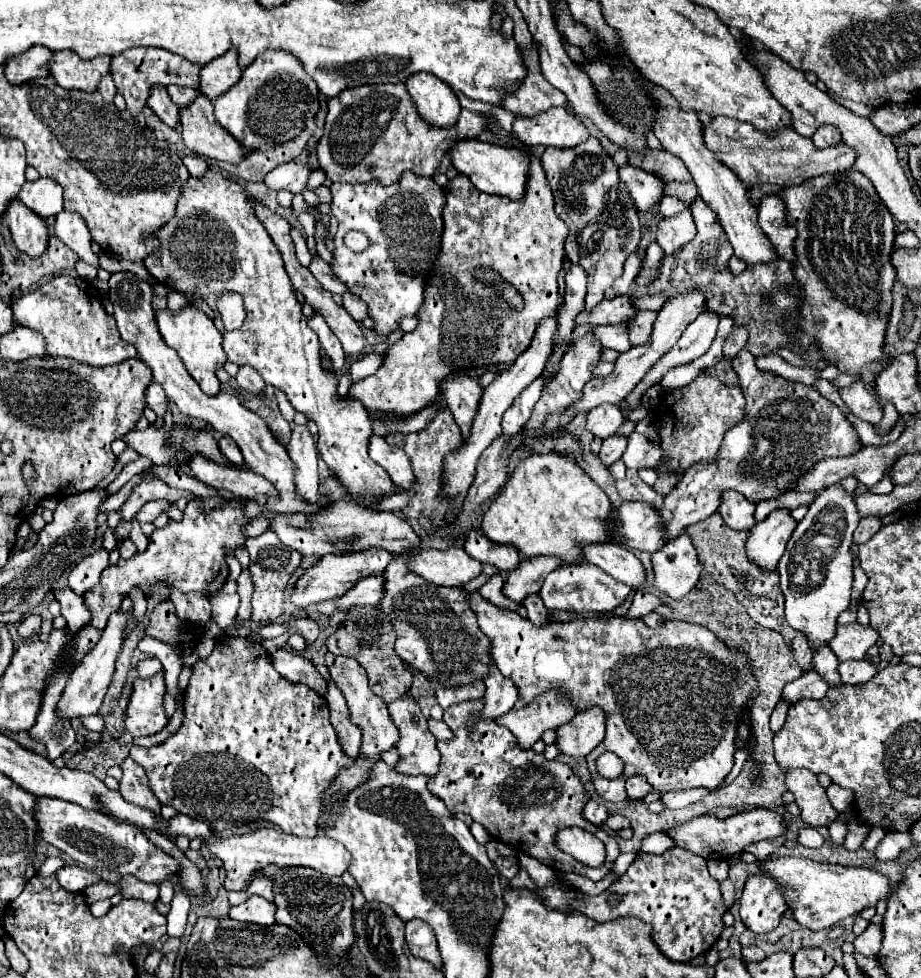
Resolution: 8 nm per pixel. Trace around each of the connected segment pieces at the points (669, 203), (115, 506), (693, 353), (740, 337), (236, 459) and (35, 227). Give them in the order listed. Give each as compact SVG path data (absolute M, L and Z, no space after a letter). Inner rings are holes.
M664 197L664 199L658 203L658 207L660 207L660 213L662 213L664 217L672 217L672 215L680 213L682 209L686 209L684 203L680 203L676 197Z
M142 474L135 475L128 483L126 483L126 485L124 485L124 487L122 487L122 489L120 489L120 491L118 491L118 493L109 496L101 503L98 509L99 513L106 511L111 512L120 509L120 507L124 504L124 501L126 501L126 499L130 496L132 489L144 479L145 477Z
M702 311L700 317L696 317L696 321L692 321L686 327L680 341L676 341L676 345L668 353L664 353L664 357L660 357L660 361L656 361L656 365L650 369L650 373L644 375L640 385L636 385L636 389L626 397L628 409L636 409L640 405L646 389L652 385L658 385L668 369L690 363L690 361L698 359L700 355L704 355L706 349L712 345L716 327L718 327L718 315L712 311Z
M734 327L724 343L724 357L728 357L728 359L736 357L736 353L746 345L746 337L748 337L748 333L744 327Z
M224 435L220 441L220 451L232 461L232 463L236 463L236 465L240 465L244 459L242 459L242 453L240 453L240 449L238 449L238 445L228 437L228 435Z
M12 201L4 213L4 221L10 227L12 239L22 253L32 259L44 255L50 233L42 217L36 217L36 213L22 205L22 201Z

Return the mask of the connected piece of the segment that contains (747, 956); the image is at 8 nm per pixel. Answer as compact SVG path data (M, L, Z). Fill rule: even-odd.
M748 945L742 949L742 959L744 961L762 961L766 955L758 945Z

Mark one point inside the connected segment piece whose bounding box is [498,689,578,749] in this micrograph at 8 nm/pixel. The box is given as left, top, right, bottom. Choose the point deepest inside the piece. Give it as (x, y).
(550, 710)

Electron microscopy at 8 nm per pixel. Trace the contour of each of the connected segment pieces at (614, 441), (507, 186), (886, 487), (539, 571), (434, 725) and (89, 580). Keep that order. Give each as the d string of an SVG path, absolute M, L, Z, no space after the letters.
M612 435L612 437L602 441L602 449L598 453L598 459L602 461L602 465L610 467L614 461L618 461L622 457L624 449L626 449L626 437Z
M464 139L456 141L456 145L448 151L450 161L456 171L466 175L476 189L484 193L494 193L494 195L504 195L510 199L520 199L524 195L526 179L528 179L528 155L522 153L522 149L512 149L512 147L500 147L492 143L484 143L478 139Z
M892 466L888 467L888 469L884 473L883 480L879 481L874 487L870 488L869 491L875 494L888 494L890 493L894 485L890 481L890 477L888 473L890 472L890 469L892 469Z
M532 557L522 559L518 569L508 573L504 583L504 595L516 603L522 603L528 595L538 593L546 575L560 567L558 557Z
M428 717L426 723L428 723L430 733L432 733L436 739L440 739L440 741L448 741L448 739L452 739L452 731L450 731L450 727L448 727L444 721L434 721L432 717Z
M106 549L94 551L92 555L84 557L80 563L72 567L72 571L68 575L68 587L76 595L86 593L100 581L100 575L106 567L108 567L108 551Z

